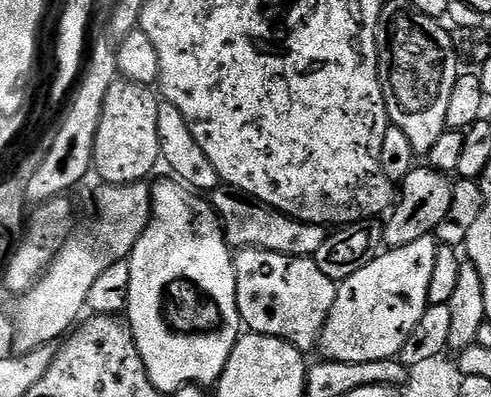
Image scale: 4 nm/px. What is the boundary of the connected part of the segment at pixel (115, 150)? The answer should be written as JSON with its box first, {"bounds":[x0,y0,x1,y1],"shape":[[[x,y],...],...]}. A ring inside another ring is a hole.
{"bounds":[94,78,161,185],"shape":[[[123,78],[116,79],[106,94],[106,102],[102,106],[102,118],[98,122],[98,134],[94,142],[95,175],[104,179],[105,185],[110,184],[139,184],[147,181],[148,175],[155,170],[156,164],[161,163],[160,143],[158,142],[158,106],[160,100],[157,93],[146,84],[130,82]]]}

